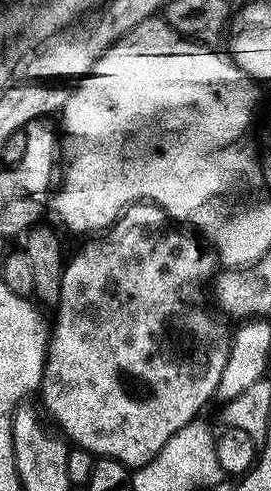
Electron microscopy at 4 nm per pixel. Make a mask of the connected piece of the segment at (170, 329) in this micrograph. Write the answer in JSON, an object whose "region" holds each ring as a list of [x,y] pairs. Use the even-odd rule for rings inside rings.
{"region":[[[144,202],[141,204],[132,204],[124,212],[122,218],[98,238],[91,238],[86,241],[87,244],[75,257],[70,257],[69,263],[63,270],[63,289],[61,298],[57,307],[59,317],[53,320],[53,331],[49,336],[47,362],[45,374],[42,378],[42,386],[39,391],[39,398],[42,398],[42,407],[47,407],[46,415],[52,421],[56,420],[58,431],[75,448],[84,448],[86,452],[91,452],[96,458],[104,460],[116,460],[125,467],[138,470],[144,468],[173,438],[173,434],[181,434],[185,426],[189,426],[193,421],[200,419],[204,415],[203,407],[210,400],[216,399],[221,378],[227,369],[227,363],[231,357],[231,346],[233,343],[232,333],[227,333],[228,325],[214,311],[210,312],[202,304],[203,290],[214,281],[221,265],[219,257],[215,255],[210,247],[205,246],[204,241],[198,235],[176,226],[154,202]],[[183,340],[211,340],[208,344],[203,344],[195,352],[195,360],[182,360],[179,357],[179,351],[183,348]]]}

